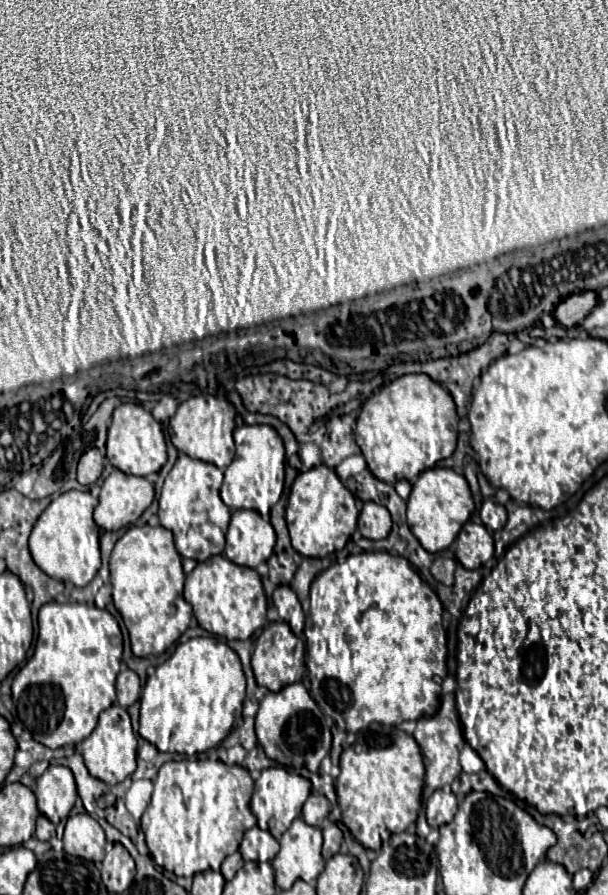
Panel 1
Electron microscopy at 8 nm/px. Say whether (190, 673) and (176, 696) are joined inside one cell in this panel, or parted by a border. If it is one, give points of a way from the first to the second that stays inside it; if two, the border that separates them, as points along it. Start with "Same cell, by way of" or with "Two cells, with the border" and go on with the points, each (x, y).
Same cell, by way of (186, 685)

